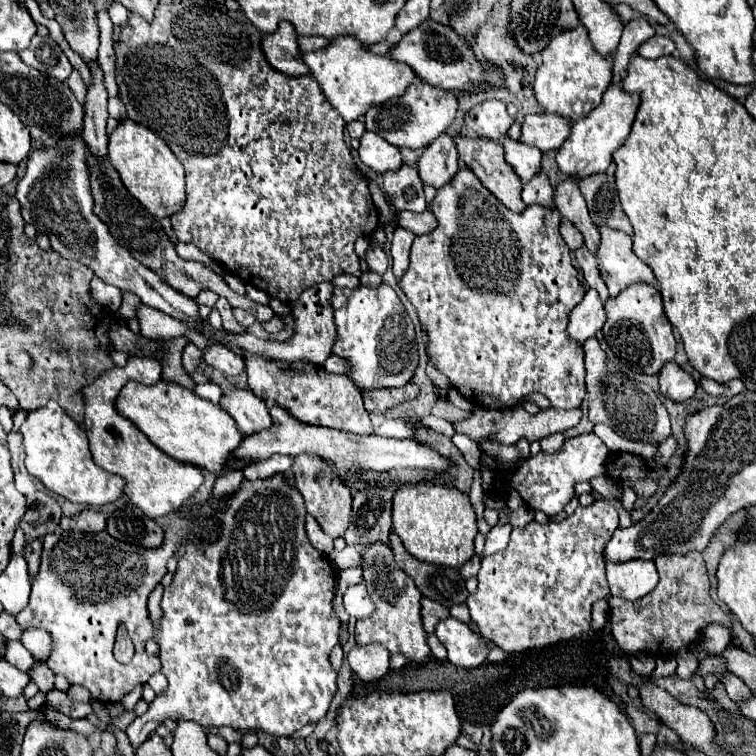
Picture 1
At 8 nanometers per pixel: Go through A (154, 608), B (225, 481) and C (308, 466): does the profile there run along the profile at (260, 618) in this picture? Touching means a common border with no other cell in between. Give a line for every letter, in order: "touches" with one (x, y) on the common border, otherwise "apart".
A: touches (161, 608)
B: touches (236, 490)
C: touches (301, 495)

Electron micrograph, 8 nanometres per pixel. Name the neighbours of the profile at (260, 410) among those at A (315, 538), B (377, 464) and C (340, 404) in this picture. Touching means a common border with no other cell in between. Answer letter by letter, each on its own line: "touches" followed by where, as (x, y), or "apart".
A: apart
B: touches (265, 428)
C: touches (256, 395)

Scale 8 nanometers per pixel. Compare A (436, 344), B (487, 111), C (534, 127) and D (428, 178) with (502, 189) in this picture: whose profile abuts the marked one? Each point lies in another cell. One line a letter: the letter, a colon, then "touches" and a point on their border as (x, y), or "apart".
A: touches (490, 191)
B: touches (484, 137)
C: apart
D: touches (457, 150)

